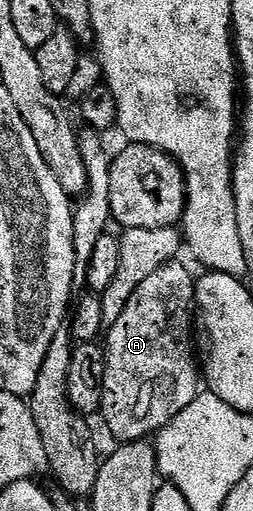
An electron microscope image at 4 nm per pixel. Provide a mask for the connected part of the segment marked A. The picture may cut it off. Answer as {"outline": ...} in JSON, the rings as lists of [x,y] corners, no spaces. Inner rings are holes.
{"outline":[[[180,259],[159,266],[131,294],[123,314],[108,329],[105,385],[101,412],[118,441],[144,440],[166,428],[203,388],[203,372],[195,351],[197,280]]]}

